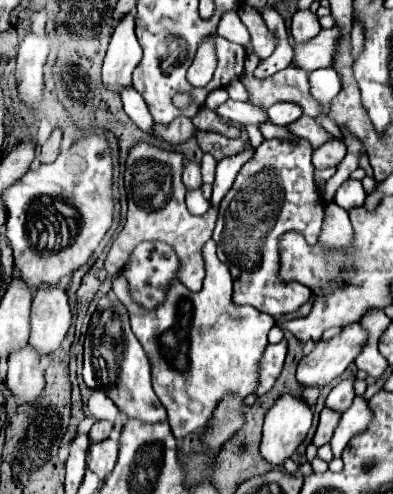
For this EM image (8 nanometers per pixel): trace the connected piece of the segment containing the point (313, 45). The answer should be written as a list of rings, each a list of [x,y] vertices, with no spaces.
[[[330,28],[330,30],[322,30],[320,36],[314,36],[308,42],[292,44],[292,50],[294,50],[292,64],[296,64],[298,68],[304,68],[306,72],[332,66],[336,40],[338,40],[338,28]]]

